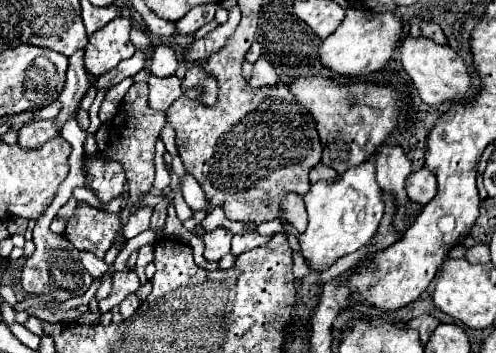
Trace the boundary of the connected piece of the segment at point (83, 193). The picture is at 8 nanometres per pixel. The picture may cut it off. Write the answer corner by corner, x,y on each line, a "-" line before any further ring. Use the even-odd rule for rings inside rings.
75,188
75,190
73,190
73,198
75,198
77,202
85,202
95,208
101,207
97,196
93,196
93,194
85,188

